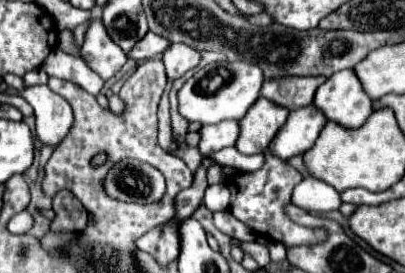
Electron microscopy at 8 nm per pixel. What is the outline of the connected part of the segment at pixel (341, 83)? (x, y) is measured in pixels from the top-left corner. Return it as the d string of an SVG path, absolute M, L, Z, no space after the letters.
M338 71L314 95L314 105L328 121L346 129L358 129L372 113L372 99L364 93L354 71Z

